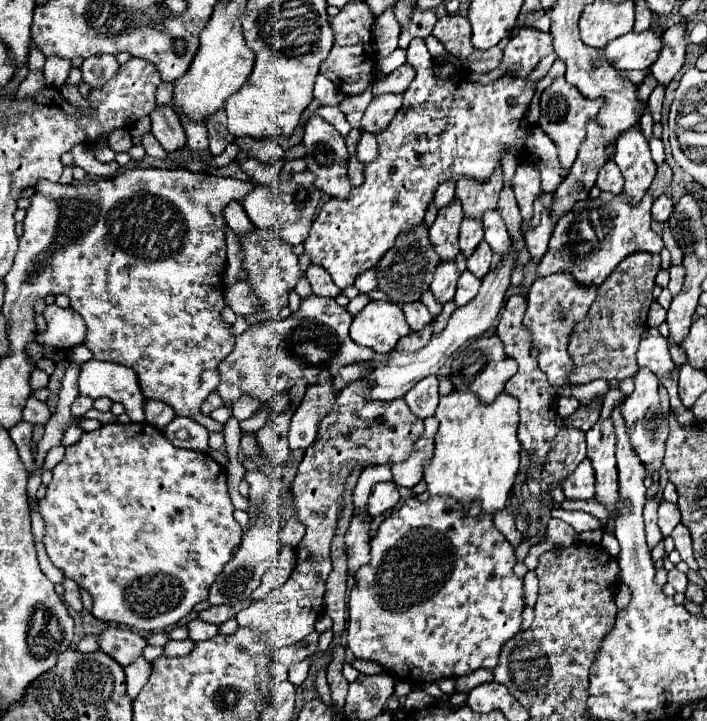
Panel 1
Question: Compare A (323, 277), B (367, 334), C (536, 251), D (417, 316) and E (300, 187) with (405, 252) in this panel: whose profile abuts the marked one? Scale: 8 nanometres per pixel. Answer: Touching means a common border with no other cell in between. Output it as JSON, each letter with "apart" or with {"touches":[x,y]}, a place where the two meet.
{"A":"apart","B":{"touches":[396,303]},"C":"apart","D":{"touches":[411,302]},"E":"apart"}

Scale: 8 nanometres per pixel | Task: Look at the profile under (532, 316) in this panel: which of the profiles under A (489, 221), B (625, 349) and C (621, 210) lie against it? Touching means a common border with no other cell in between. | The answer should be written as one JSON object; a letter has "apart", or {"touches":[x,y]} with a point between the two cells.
{"A":"apart","B":{"touches":[570,335]},"C":{"touches":[571,277]}}

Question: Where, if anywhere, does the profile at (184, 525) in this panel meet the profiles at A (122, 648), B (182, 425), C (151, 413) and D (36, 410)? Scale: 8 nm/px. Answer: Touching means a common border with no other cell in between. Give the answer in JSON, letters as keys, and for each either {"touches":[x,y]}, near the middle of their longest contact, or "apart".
{"A":{"touches":[126,627]},"B":{"touches":[181,447]},"C":{"touches":[153,426]},"D":"apart"}

